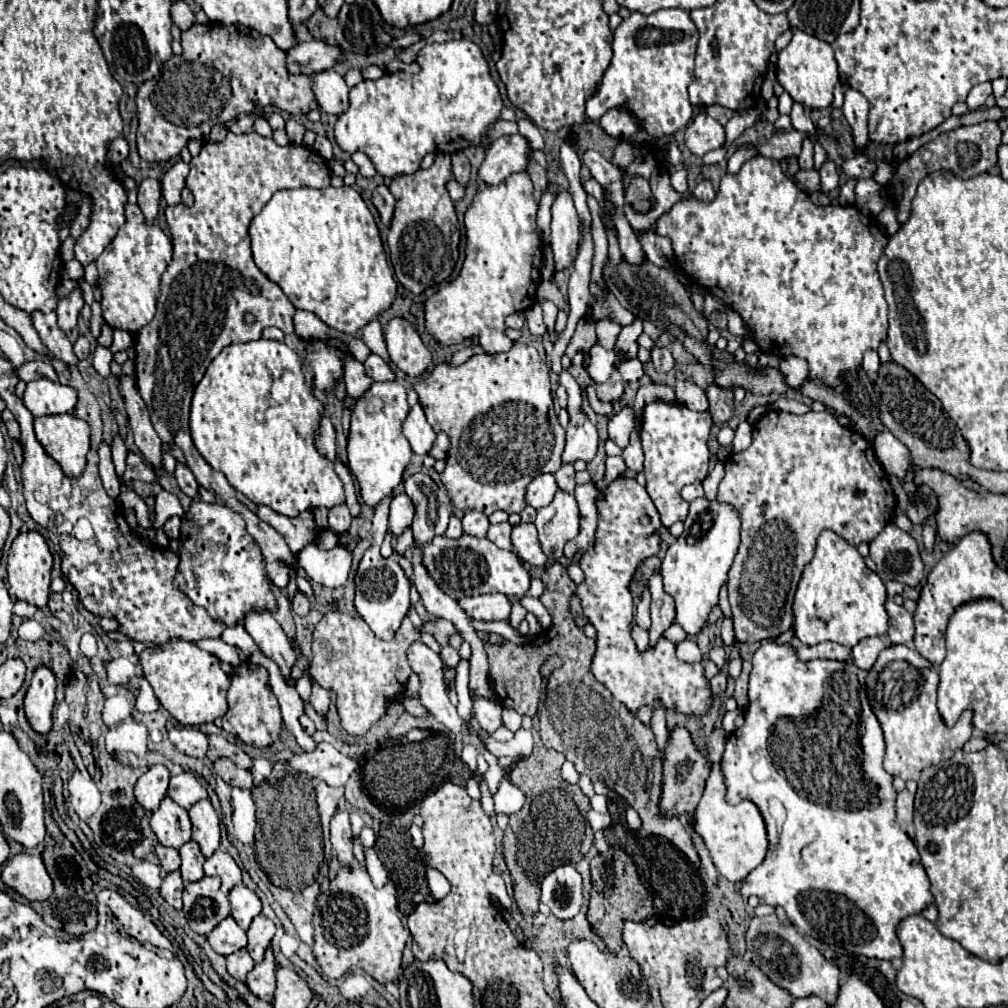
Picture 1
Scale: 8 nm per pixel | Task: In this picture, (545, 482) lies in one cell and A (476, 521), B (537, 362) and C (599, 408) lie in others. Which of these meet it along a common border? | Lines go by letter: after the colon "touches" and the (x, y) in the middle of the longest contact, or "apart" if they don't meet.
A: apart
B: touches (530, 482)
C: apart

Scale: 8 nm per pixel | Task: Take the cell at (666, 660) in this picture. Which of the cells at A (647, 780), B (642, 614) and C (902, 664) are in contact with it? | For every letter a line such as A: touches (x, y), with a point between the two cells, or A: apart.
A: touches (602, 683)
B: touches (632, 614)
C: apart

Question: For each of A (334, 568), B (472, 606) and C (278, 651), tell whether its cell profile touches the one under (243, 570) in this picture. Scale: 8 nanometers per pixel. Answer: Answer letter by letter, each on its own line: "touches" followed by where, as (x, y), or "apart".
A: apart
B: apart
C: touches (255, 610)

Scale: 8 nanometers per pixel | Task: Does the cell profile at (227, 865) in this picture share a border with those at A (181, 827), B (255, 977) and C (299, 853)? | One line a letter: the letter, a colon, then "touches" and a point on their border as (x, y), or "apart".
A: apart
B: apart
C: apart

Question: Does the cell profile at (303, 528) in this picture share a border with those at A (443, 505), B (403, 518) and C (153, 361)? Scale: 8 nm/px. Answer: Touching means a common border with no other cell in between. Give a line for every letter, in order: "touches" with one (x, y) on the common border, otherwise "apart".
A: apart
B: apart
C: touches (277, 532)

